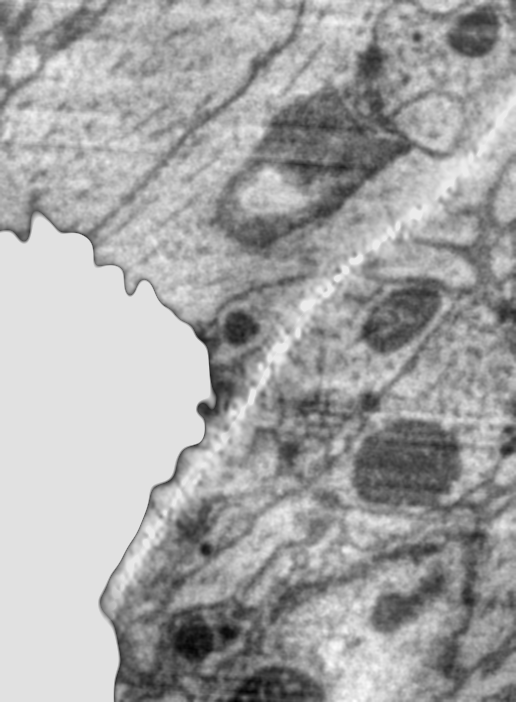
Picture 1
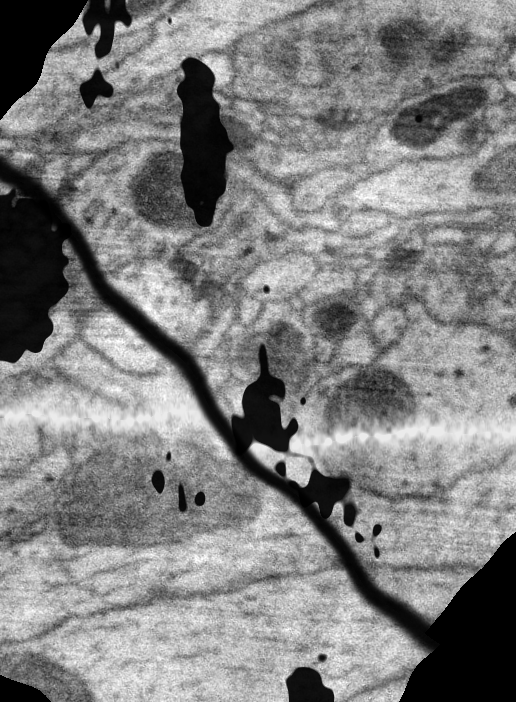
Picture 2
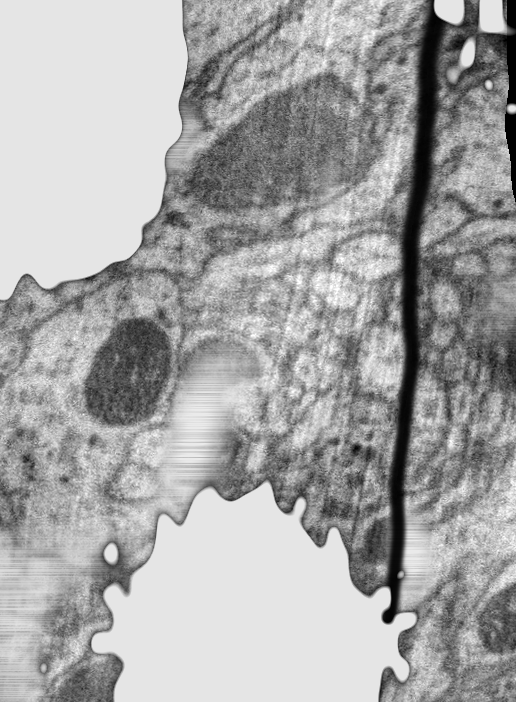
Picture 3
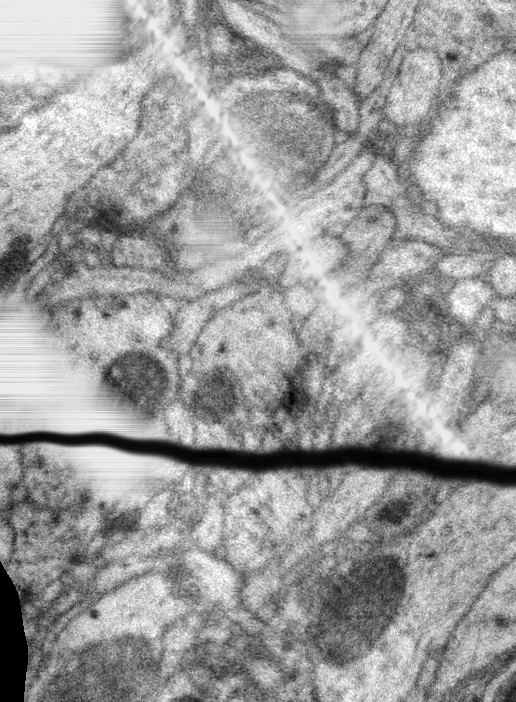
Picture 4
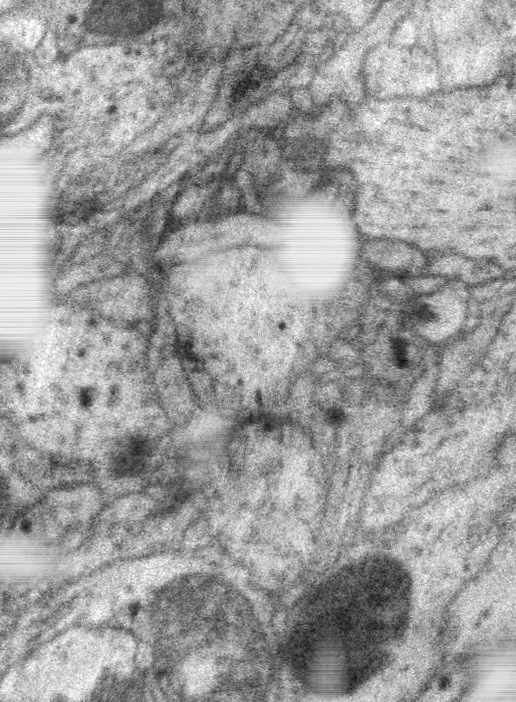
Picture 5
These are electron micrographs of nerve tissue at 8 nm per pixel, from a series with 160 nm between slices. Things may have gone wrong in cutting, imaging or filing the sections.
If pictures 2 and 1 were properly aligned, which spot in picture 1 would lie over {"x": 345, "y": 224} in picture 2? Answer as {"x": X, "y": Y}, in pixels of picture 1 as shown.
{"x": 246, "y": 519}

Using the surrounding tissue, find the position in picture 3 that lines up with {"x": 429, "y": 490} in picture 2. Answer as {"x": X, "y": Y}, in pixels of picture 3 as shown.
{"x": 58, "y": 335}

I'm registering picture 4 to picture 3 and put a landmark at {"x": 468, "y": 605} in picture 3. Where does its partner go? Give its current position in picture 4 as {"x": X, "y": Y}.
{"x": 482, "y": 592}

